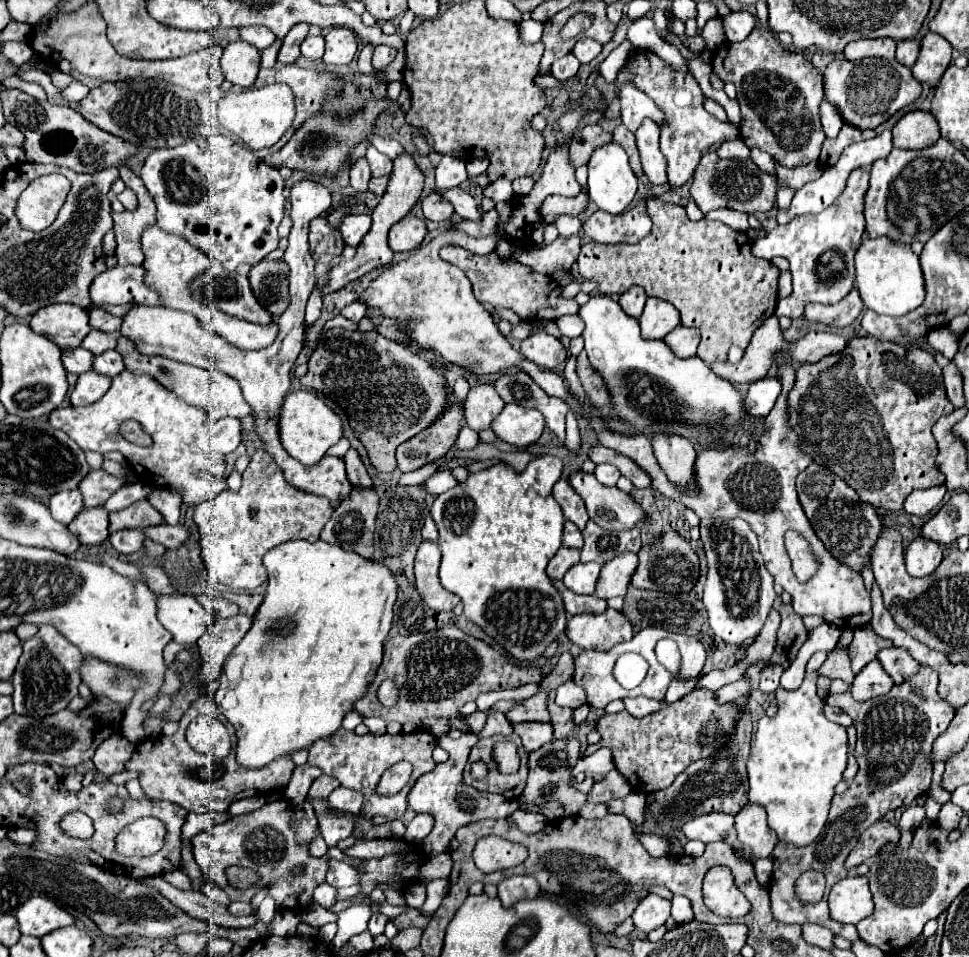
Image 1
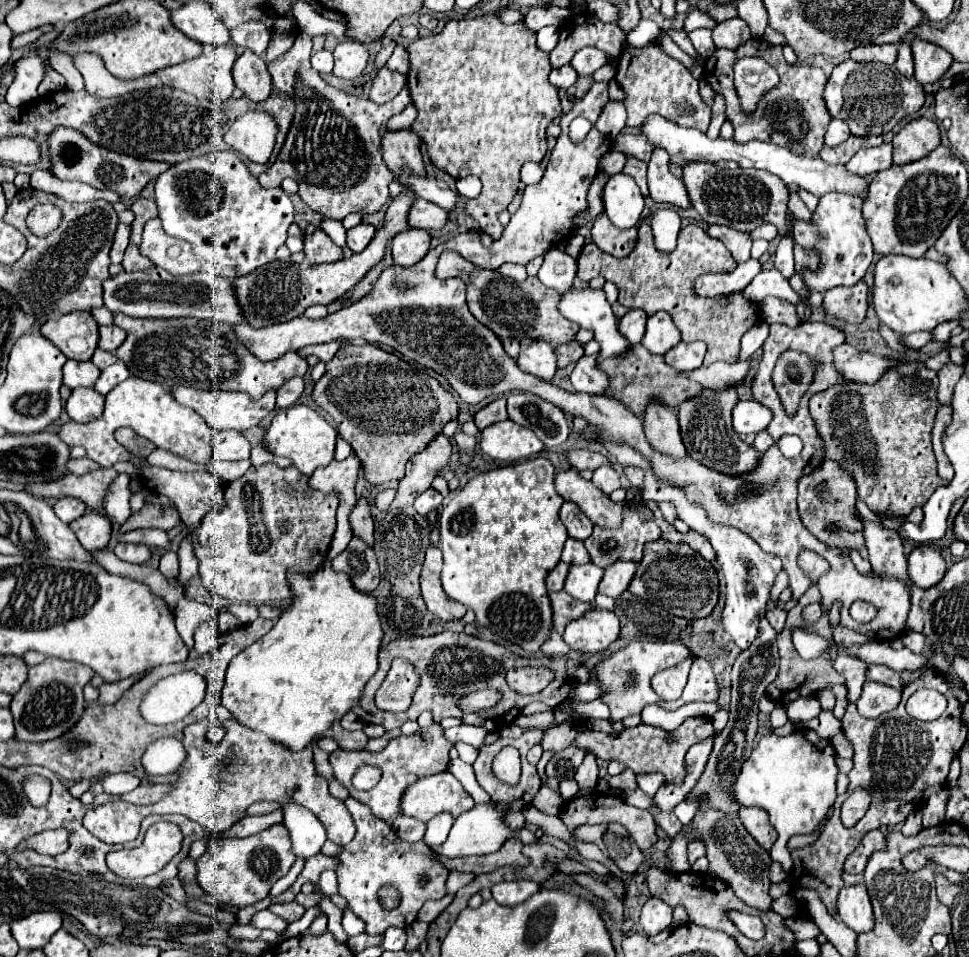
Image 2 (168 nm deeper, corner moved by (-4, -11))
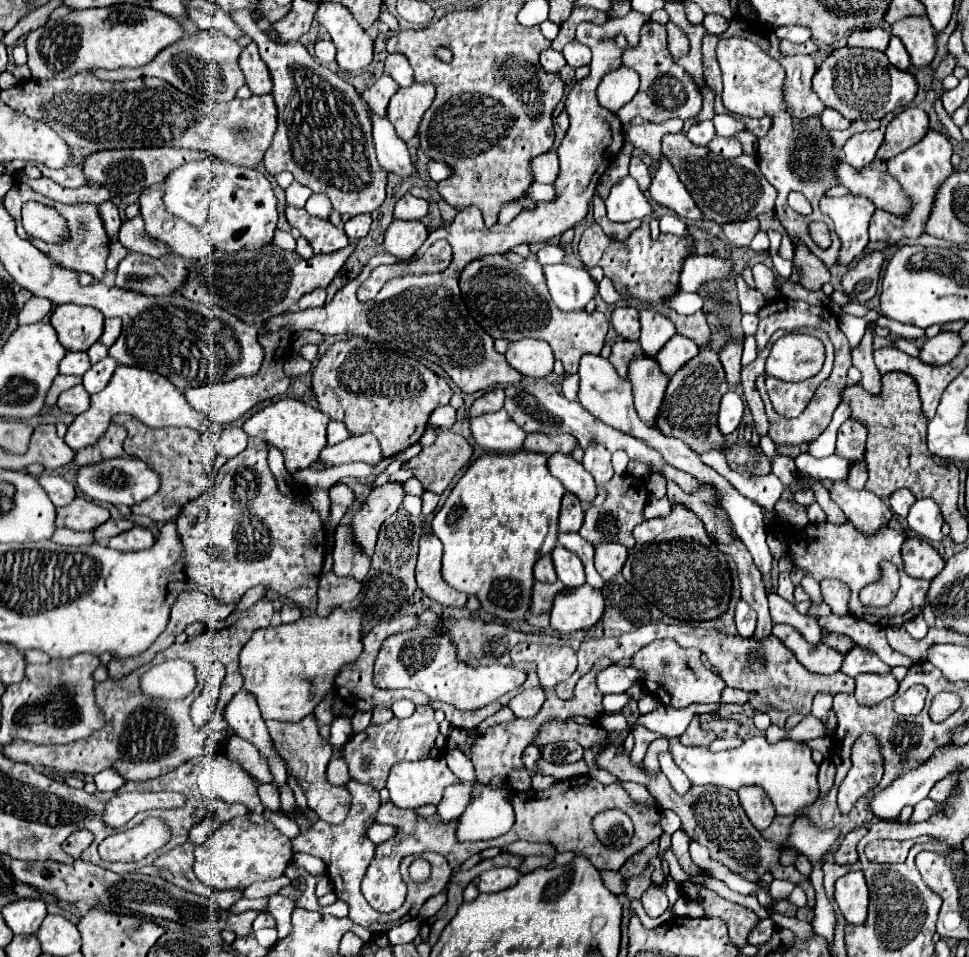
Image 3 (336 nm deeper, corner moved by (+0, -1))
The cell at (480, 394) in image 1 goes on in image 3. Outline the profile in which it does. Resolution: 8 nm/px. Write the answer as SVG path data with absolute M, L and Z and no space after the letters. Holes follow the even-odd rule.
M496 387L492 391L486 391L482 397L478 397L470 407L470 417L480 417L490 411L500 411L504 407L504 389Z

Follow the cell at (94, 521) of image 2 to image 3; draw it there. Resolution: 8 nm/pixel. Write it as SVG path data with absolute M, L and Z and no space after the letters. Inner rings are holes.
M76 497L70 505L56 509L56 525L72 531L94 531L110 519L110 511L86 497Z

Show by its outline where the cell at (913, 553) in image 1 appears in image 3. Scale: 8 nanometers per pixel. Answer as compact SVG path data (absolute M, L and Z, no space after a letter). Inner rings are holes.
M906 539L902 545L904 571L916 579L934 579L944 569L940 553L924 539Z

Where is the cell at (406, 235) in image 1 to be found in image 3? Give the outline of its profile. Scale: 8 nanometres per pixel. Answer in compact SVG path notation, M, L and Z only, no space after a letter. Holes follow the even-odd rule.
M392 221L384 235L384 249L400 261L412 259L426 241L428 231L422 221Z

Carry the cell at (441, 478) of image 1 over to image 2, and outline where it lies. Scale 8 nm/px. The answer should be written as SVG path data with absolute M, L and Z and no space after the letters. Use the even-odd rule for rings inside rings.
M426 489L426 491L414 501L414 509L416 509L416 513L420 513L420 515L426 515L430 509L440 507L440 505L442 505L442 495L436 493L434 489Z

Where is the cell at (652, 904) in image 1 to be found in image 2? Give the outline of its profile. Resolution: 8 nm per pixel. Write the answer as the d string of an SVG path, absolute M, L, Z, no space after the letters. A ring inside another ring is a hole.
M650 897L640 913L640 925L646 935L656 935L670 927L672 923L672 907L658 897Z

